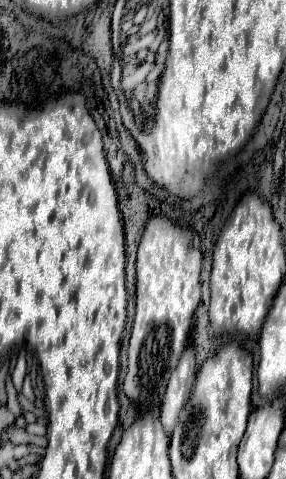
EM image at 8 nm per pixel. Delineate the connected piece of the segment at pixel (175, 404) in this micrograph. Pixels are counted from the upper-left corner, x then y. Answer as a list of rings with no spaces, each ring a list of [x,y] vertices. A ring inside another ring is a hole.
[[[187,346],[179,358],[175,372],[171,372],[171,378],[169,378],[169,384],[167,384],[163,402],[161,402],[161,424],[167,432],[167,436],[171,436],[177,414],[181,412],[181,408],[189,396],[189,390],[195,382],[195,370],[197,370],[195,350],[191,346]]]

